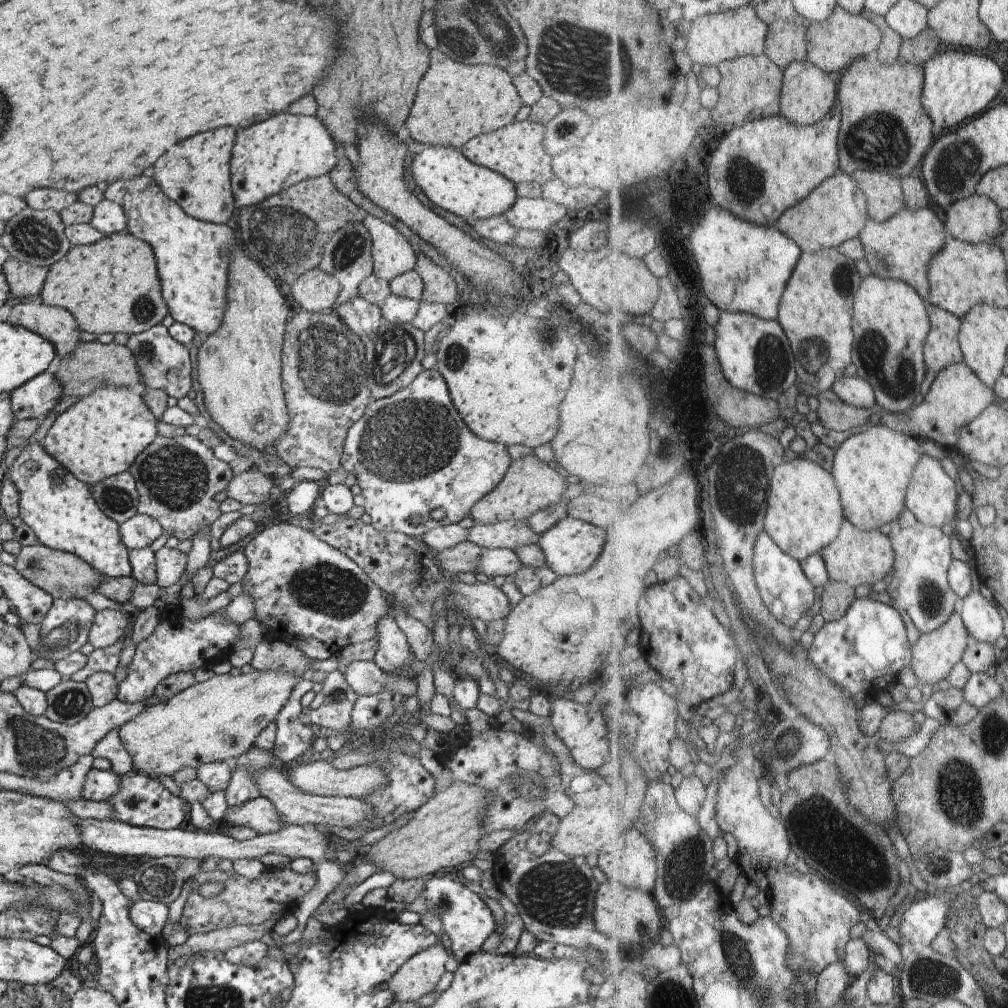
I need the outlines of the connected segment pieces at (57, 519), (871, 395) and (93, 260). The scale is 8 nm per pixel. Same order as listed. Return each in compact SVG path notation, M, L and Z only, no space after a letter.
M40 443L29 445L17 456L7 478L12 480L19 491L19 517L25 526L32 528L39 543L50 549L57 549L78 556L91 568L100 572L102 576L113 578L132 576L129 564L130 546L121 540L120 526L106 516L96 505L89 486L75 478L56 460L53 460L43 450Z
M859 375L844 376L836 384L835 390L844 401L856 407L873 409L879 405L877 389L870 381Z
M124 230L103 236L98 244L71 248L72 250L68 250L68 254L62 260L56 260L56 264L48 267L48 274L40 292L45 305L66 308L68 312L72 312L82 331L96 335L139 334L164 320L164 316L168 314L168 306L160 294L157 262L148 244Z

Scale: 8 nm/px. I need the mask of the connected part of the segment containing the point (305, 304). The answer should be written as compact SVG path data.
M319 267L302 273L292 283L292 296L308 312L329 312L336 306L340 284Z

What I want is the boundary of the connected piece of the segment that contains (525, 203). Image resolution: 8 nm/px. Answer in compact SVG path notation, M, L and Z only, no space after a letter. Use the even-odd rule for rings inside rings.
M518 198L504 216L516 229L548 232L565 215L564 206L546 198Z

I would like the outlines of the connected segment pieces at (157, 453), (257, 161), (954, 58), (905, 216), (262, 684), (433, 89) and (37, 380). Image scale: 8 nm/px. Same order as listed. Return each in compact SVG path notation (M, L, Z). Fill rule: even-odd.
M186 434L176 439L158 436L136 456L127 472L134 478L139 495L137 515L154 518L178 541L191 540L204 524L211 526L221 516L214 496L235 478L228 463L218 460L212 449Z
M278 112L262 122L238 131L231 152L231 189L235 208L248 208L266 200L269 196L288 190L291 186L305 180L329 174L336 164L336 148L324 123L315 116L293 115Z
M968 48L937 55L925 66L927 86L924 103L932 119L936 120L936 124L946 129L951 129L952 126L964 126L984 115L990 104L1002 94L1002 88L1006 84L1004 68L994 58L972 52Z
M906 208L891 220L883 222L872 219L860 238L864 240L864 245L868 248L867 260L877 276L884 279L904 279L930 301L932 262L947 248L952 238L947 224L942 222L942 218L932 208L916 210Z
M282 668L266 671L249 669L248 673L236 674L236 676L216 675L206 682L196 682L183 692L177 693L171 700L149 702L144 712L120 727L120 741L132 757L134 771L150 777L155 774L172 777L184 767L198 769L203 763L213 761L233 762L248 752L258 736L277 720L282 708L290 699L294 682L302 678Z
M439 49L429 52L430 67L417 88L408 117L410 144L423 142L462 149L472 138L492 133L515 122L523 107L513 80L505 69L456 63Z
M41 373L9 394L13 416L17 420L46 418L59 402L62 390L54 375Z

